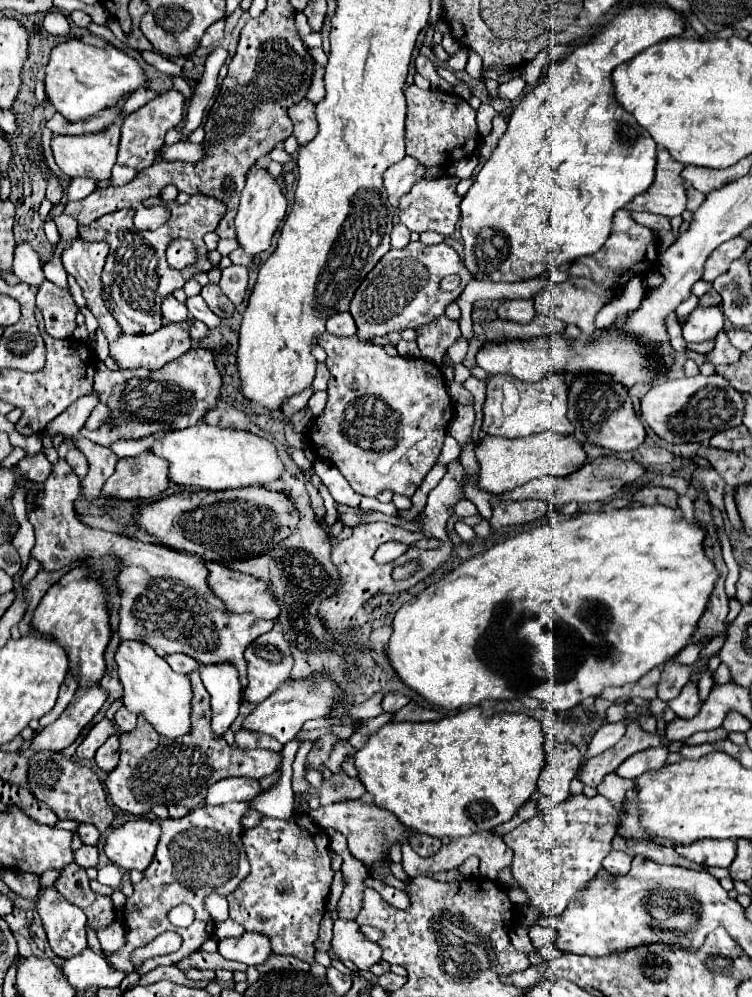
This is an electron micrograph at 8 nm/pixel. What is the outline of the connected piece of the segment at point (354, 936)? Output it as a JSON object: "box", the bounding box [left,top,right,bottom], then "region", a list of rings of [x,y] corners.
{"box":[332,920,380,970],"region":[[[336,920],[334,922],[334,938],[332,950],[340,960],[352,960],[358,970],[370,970],[372,964],[380,962],[380,946],[376,942],[366,940],[358,932],[358,924],[354,920]]]}

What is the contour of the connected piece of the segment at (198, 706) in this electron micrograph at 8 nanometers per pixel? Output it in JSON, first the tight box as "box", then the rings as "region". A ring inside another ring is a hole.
{"box":[106,672,282,816],"region":[[[198,672],[190,674],[194,698],[192,698],[192,732],[180,740],[164,740],[148,728],[146,720],[138,720],[134,732],[120,736],[120,762],[108,774],[106,788],[112,804],[134,816],[144,816],[154,804],[170,806],[182,804],[186,808],[196,808],[204,804],[206,792],[212,784],[232,776],[260,778],[272,774],[280,768],[282,756],[270,750],[240,750],[230,748],[224,738],[212,736],[210,724],[210,700],[208,692],[200,680]]]}

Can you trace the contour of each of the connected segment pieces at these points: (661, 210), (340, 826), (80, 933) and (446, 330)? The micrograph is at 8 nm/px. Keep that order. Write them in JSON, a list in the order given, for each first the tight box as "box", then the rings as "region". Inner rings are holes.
[{"box":[628,148,686,218],"region":[[[664,148],[658,150],[656,156],[656,178],[652,186],[636,196],[628,208],[638,210],[638,212],[650,212],[666,218],[680,216],[686,210],[686,184],[680,176],[684,164],[676,164]]]},{"box":[308,800,414,866],"region":[[[348,800],[348,802],[336,802],[330,806],[320,806],[318,810],[310,810],[308,812],[312,816],[312,820],[322,826],[322,828],[334,828],[338,832],[342,832],[348,840],[348,848],[352,852],[352,856],[356,856],[356,860],[360,860],[364,866],[372,866],[376,862],[382,862],[388,854],[388,848],[392,844],[400,844],[406,842],[414,832],[404,828],[404,824],[400,824],[396,820],[396,816],[392,816],[392,812],[378,808],[372,802],[366,800]]]},{"box":[36,886,86,960],"region":[[[54,886],[38,888],[36,908],[58,958],[68,960],[86,948],[86,914],[62,898]]]},{"box":[418,316,460,366],"region":[[[440,316],[440,320],[434,320],[432,324],[426,324],[424,328],[418,328],[418,348],[422,352],[424,360],[434,362],[436,366],[442,364],[446,350],[460,338],[458,322]]]}]

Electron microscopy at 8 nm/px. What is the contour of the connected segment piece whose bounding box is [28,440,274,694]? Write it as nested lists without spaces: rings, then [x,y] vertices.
[[[64,440],[58,448],[58,462],[52,466],[52,474],[42,486],[44,508],[28,516],[34,526],[36,546],[32,556],[46,568],[58,570],[70,566],[78,558],[102,558],[114,554],[122,558],[122,572],[118,576],[118,586],[122,590],[122,608],[120,608],[120,638],[122,640],[140,640],[156,650],[158,656],[182,652],[192,656],[200,664],[222,664],[228,662],[236,666],[240,674],[242,694],[248,686],[246,680],[246,662],[244,650],[260,634],[272,630],[274,622],[260,620],[252,614],[234,614],[228,612],[222,600],[208,586],[208,568],[206,564],[184,552],[168,550],[164,546],[142,544],[114,532],[104,532],[90,528],[76,518],[74,498],[80,494],[80,478],[66,462],[66,452],[72,448]]]

